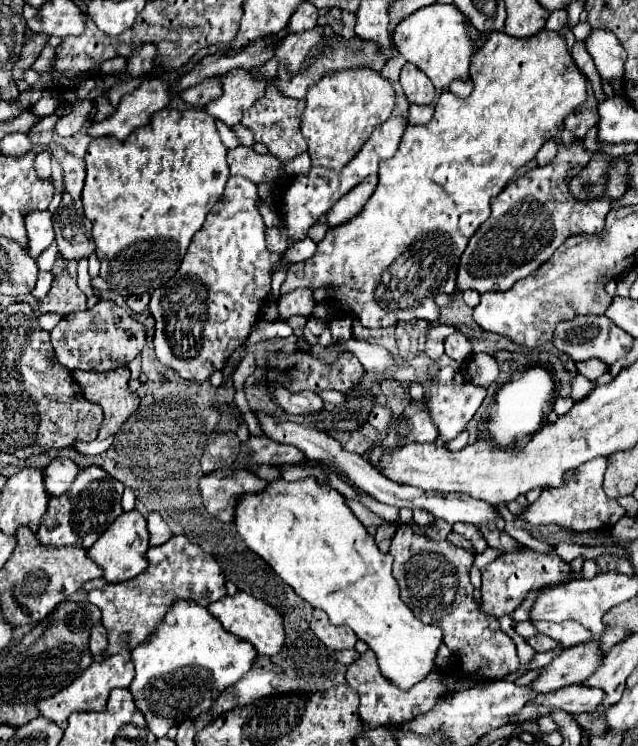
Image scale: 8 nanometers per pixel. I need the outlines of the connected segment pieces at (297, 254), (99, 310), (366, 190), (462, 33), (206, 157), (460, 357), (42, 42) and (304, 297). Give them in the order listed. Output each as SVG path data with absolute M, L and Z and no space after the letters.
M309 237L303 239L303 241L299 241L299 243L295 243L291 249L285 251L285 257L281 259L281 263L277 263L277 265L271 269L271 273L279 271L281 267L287 267L287 265L293 265L293 263L299 263L299 261L305 261L305 259L313 257L315 249L317 249L317 243L311 241Z
M101 299L93 309L63 317L57 323L57 327L51 331L51 345L55 349L55 355L57 355L59 363L63 367L67 367L69 371L81 369L81 371L91 371L91 373L107 373L107 371L125 367L127 363L131 363L141 353L141 349L145 347L145 329L139 321L131 319L123 309L113 307L111 301Z
M375 173L371 177L365 177L359 185L355 185L355 189L351 189L351 193L347 193L347 197L341 197L335 203L335 207L331 207L327 211L327 223L331 227L335 227L335 225L341 225L341 223L353 219L363 209L363 205L371 197L371 193L375 191L375 185L377 185Z
M435 3L427 9L419 9L419 13L413 13L407 17L407 21L401 21L395 27L393 43L399 55L423 71L437 89L449 87L449 83L455 79L469 77L471 55L475 49L471 49L471 41L467 41L467 29L463 29L463 13L459 13L455 5Z
M165 107L165 111L157 111L151 117L151 123L145 127L135 129L125 141L115 141L115 137L99 137L93 139L87 147L85 153L85 163L87 163L87 177L85 177L85 187L83 187L83 207L87 217L93 221L93 237L97 243L97 257L101 261L101 277L109 283L109 287L119 293L121 297L129 297L129 295L139 295L139 293L149 293L153 289L157 289L165 277L169 277L171 273L175 273L185 257L185 251L191 243L191 237L203 227L207 213L211 211L211 207L215 205L215 201L219 201L219 197L223 195L225 183L229 179L229 165L227 165L227 147L223 145L223 141L219 139L219 131L215 127L215 119L211 115L207 115L203 109L169 109Z
M453 333L453 335L449 335L445 339L445 353L451 359L455 359L457 363L463 363L473 353L473 345L471 345L471 341L463 333Z
M31 33L25 39L23 51L19 55L19 67L13 69L13 83L23 79L23 73L35 63L35 59L41 55L41 51L47 45L47 41L49 41L49 35L45 35L45 33Z
M299 289L299 291L295 291L295 293L281 295L279 301L277 301L277 311L279 311L277 321L287 321L287 319L293 317L293 315L309 317L311 311L313 311L313 307L315 307L315 301L311 299L311 293L313 293L313 291Z

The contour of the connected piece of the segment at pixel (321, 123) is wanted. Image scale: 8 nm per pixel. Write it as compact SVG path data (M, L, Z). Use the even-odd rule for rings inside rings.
M359 67L343 71L325 71L323 77L311 85L307 105L301 117L301 133L309 145L307 153L313 165L325 169L343 169L355 153L365 145L375 125L381 125L393 111L395 91L381 73Z

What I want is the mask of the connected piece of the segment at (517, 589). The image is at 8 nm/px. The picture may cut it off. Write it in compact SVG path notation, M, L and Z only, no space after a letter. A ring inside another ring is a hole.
M527 547L519 549L517 553L503 553L493 563L485 565L481 569L481 573L483 573L483 585L481 585L479 609L483 613L495 615L495 617L511 615L523 603L523 599L529 595L529 591L557 585L557 583L563 583L567 579L577 577L577 575L573 575L571 565L567 561L563 561L555 553L555 549L551 549L549 553L537 553L537 551L527 549Z

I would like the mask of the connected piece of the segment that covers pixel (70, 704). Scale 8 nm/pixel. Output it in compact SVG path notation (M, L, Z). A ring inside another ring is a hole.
M125 643L123 649L117 655L103 659L103 661L93 661L93 665L79 679L75 679L67 689L61 689L59 693L55 693L55 697L49 697L47 701L39 701L37 709L45 719L55 721L61 729L65 729L67 717L73 711L103 711L103 709L107 709L107 697L109 697L111 689L129 687L129 683L133 681L133 675L135 675L135 669L131 665L129 649L127 649L127 643Z

